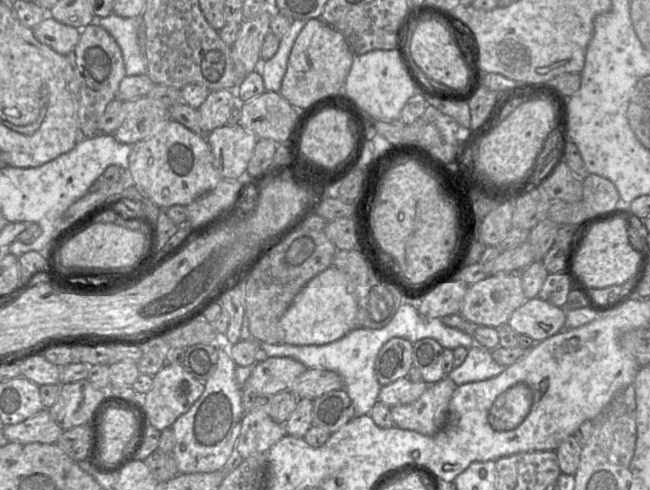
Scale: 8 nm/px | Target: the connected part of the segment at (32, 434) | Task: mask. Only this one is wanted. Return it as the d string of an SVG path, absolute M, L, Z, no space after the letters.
M44 408L23 422L3 426L2 431L9 442L55 444L64 430L52 419L49 409Z

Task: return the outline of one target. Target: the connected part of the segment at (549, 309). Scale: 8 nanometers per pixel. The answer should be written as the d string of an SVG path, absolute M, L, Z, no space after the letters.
M538 297L527 299L510 316L507 324L518 334L541 342L564 329L565 310Z

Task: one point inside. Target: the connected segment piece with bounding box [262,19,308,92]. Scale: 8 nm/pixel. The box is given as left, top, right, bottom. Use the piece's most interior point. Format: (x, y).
(274, 69)

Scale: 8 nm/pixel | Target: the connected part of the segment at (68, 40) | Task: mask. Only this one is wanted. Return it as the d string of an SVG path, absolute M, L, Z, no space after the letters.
M49 15L32 28L35 37L61 55L67 55L77 45L80 34L75 27L63 24Z

